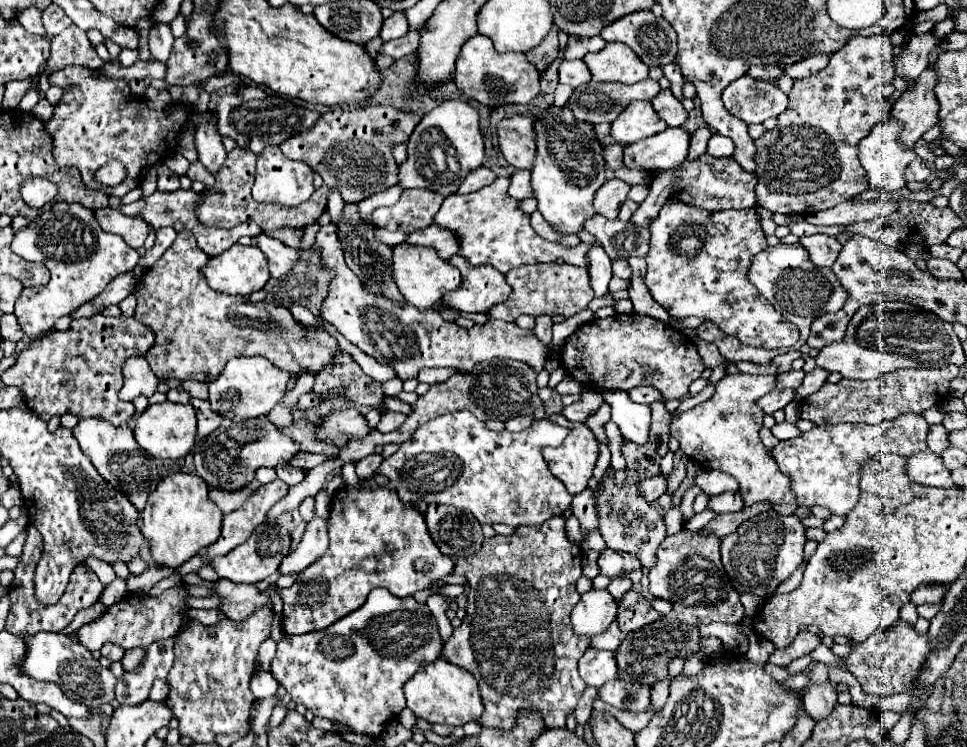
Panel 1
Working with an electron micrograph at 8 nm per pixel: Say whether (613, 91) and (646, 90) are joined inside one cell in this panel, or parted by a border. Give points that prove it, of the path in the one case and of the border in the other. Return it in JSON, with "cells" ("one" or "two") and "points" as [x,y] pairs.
{"cells":"one","points":[[629,92]]}

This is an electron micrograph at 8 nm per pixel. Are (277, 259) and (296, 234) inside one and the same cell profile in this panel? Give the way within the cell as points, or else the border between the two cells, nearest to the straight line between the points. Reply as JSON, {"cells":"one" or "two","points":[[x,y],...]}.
{"cells":"two","points":[[269,233],[269,235],[272,236],[272,238],[280,240],[282,244],[285,244],[286,246],[289,246],[290,248],[299,251]]}

